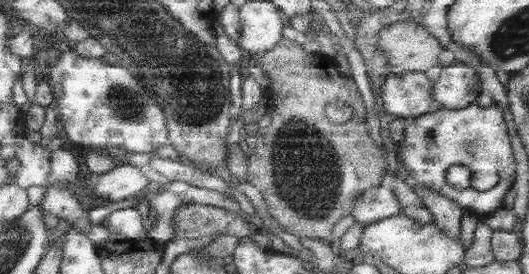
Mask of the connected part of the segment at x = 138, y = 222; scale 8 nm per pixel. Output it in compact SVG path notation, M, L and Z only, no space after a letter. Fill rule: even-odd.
M115 207L114 212L106 219L106 224L125 237L125 245L133 245L141 239L153 239L145 226L144 209Z

